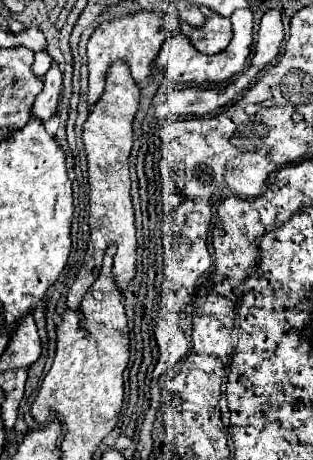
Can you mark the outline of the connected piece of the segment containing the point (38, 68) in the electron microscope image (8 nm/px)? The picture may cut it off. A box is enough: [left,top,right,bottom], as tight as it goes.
[33,52,53,76]

